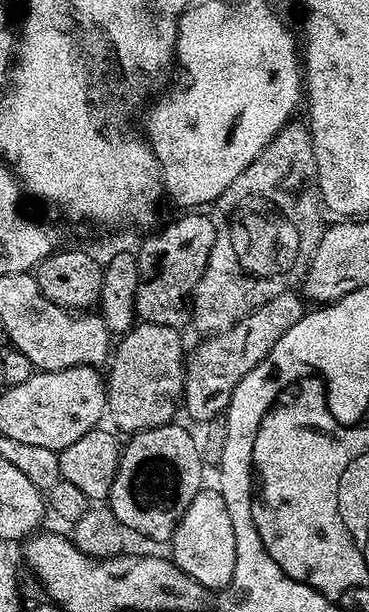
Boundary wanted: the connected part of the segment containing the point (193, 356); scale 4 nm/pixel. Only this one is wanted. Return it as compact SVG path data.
M289 291L262 303L262 307L246 315L234 327L205 336L201 345L191 347L184 359L182 405L184 409L188 408L192 419L205 421L221 416L227 410L238 383L242 383L242 379L246 379L246 375L266 359L274 343L278 343L278 339L282 339L282 335L286 335L286 331L290 331L305 312L305 298L299 292Z

